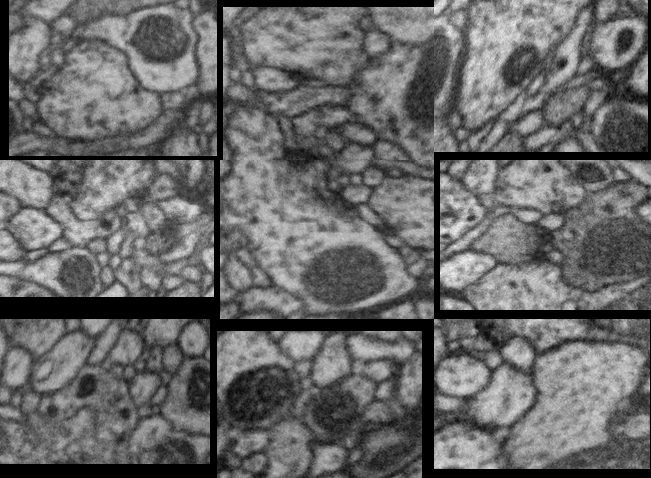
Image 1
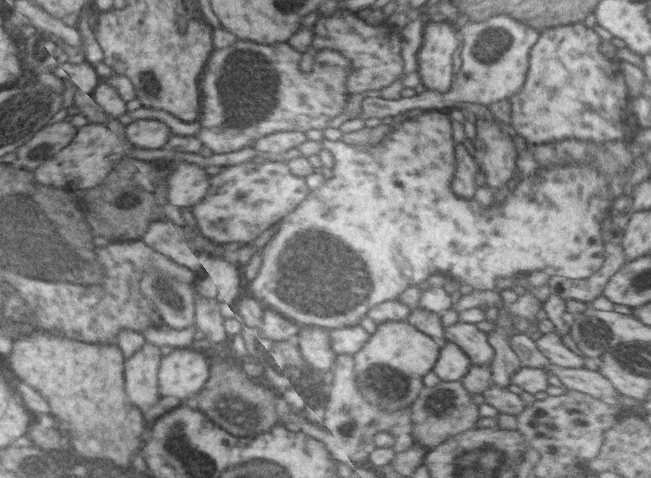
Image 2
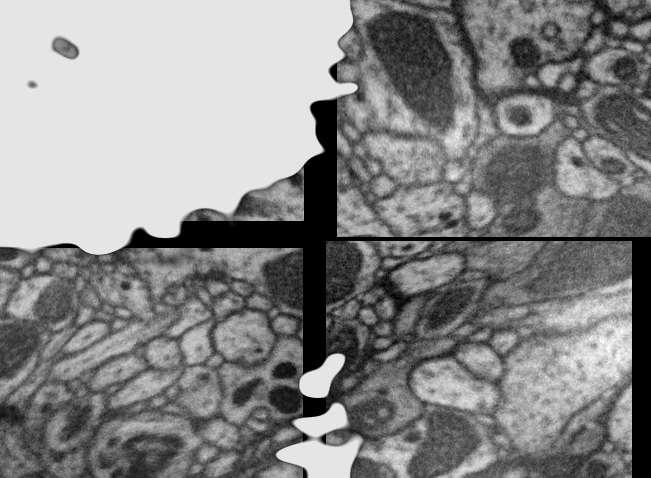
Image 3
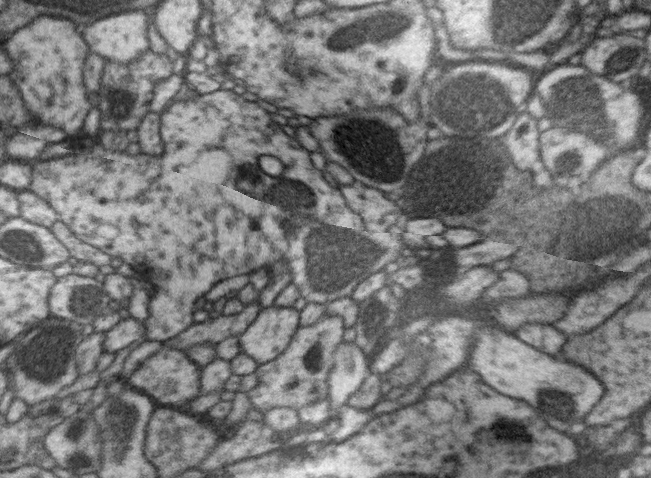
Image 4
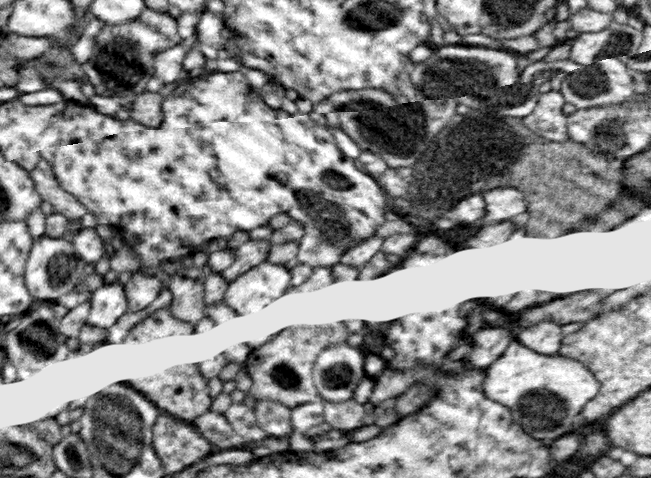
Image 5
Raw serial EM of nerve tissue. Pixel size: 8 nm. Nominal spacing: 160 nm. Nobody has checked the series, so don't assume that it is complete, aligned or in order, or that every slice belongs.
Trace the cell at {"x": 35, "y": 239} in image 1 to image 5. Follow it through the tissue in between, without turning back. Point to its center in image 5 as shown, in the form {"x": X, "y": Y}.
{"x": 5, "y": 188}

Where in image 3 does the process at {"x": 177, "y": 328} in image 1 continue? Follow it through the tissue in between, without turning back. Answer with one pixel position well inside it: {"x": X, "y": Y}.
{"x": 194, "y": 312}

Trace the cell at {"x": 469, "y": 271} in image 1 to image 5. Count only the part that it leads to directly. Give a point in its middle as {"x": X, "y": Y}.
{"x": 503, "y": 203}

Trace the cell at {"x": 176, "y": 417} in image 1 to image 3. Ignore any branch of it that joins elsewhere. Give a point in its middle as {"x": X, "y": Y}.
{"x": 201, "y": 395}

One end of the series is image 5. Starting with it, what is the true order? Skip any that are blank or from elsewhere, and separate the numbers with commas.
5, 4, 3, 2, 1

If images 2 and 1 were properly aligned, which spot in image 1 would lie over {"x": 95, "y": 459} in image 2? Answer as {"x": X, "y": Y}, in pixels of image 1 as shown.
{"x": 573, "y": 453}

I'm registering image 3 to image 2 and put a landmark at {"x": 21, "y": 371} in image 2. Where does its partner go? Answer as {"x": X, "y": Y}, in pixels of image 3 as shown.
{"x": 620, "y": 376}

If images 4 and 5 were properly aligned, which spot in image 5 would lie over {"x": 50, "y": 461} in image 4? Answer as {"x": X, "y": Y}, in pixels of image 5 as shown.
{"x": 60, "y": 469}

